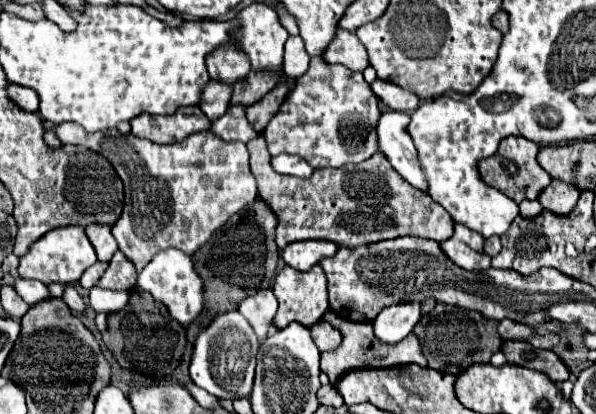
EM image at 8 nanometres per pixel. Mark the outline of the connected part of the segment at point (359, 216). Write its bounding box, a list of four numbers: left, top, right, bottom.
[246,137,454,249]

